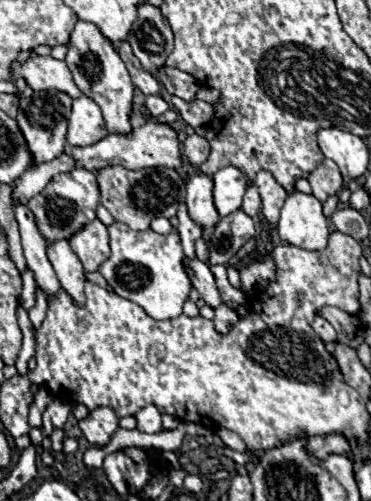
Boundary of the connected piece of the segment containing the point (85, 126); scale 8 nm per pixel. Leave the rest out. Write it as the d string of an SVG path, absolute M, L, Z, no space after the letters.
M75 98L71 116L69 116L69 130L67 130L67 144L71 146L91 146L107 136L107 128L99 106L87 98Z

